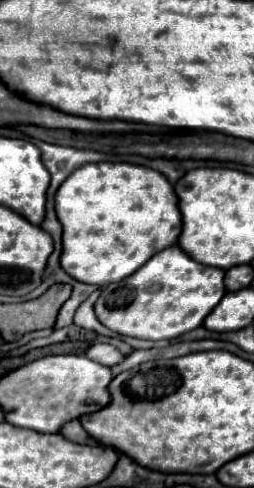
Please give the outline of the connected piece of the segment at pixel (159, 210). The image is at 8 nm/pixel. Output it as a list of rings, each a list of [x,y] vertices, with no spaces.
[[[89,163],[79,167],[57,189],[55,213],[63,227],[61,267],[73,279],[99,287],[133,275],[157,251],[171,247],[181,233],[181,213],[173,185],[159,171],[131,163]]]

